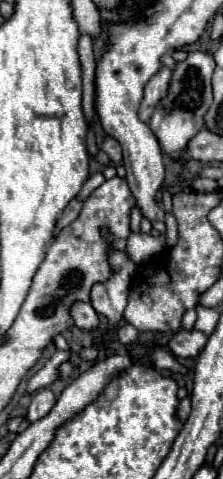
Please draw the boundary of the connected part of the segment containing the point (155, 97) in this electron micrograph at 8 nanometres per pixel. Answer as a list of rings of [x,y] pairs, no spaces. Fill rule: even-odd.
[[[164,67],[160,73],[156,73],[144,87],[144,99],[140,103],[140,119],[142,121],[148,121],[150,115],[154,113],[154,107],[158,105],[158,101],[162,97],[166,97],[168,93],[168,85],[170,85],[170,79],[172,79],[172,71],[168,67]]]

